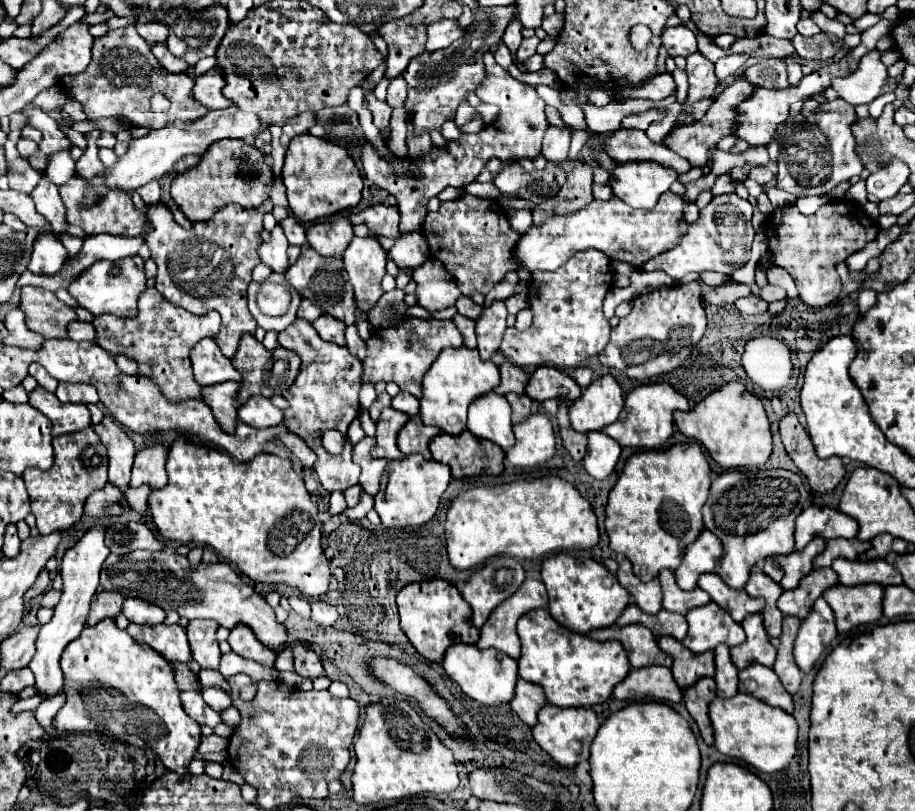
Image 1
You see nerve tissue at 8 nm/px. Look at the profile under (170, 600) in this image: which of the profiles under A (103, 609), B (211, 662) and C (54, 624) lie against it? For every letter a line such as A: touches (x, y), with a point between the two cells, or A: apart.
A: touches (115, 592)
B: touches (206, 619)
C: touches (101, 567)

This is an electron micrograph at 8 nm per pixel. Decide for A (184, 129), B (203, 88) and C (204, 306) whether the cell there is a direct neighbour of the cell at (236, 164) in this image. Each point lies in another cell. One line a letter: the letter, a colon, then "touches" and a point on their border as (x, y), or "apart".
A: touches (224, 138)
B: apart
C: touches (227, 205)

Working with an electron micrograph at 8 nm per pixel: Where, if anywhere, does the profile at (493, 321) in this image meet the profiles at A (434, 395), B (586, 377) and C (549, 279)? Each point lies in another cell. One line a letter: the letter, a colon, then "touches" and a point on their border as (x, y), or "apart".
A: touches (480, 356)
B: apart
C: touches (502, 339)

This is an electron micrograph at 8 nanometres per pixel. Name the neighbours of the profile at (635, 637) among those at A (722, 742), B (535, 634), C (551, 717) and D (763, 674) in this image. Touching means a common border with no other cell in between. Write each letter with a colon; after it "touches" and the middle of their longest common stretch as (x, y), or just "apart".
A: apart
B: touches (618, 641)
C: apart
D: apart

